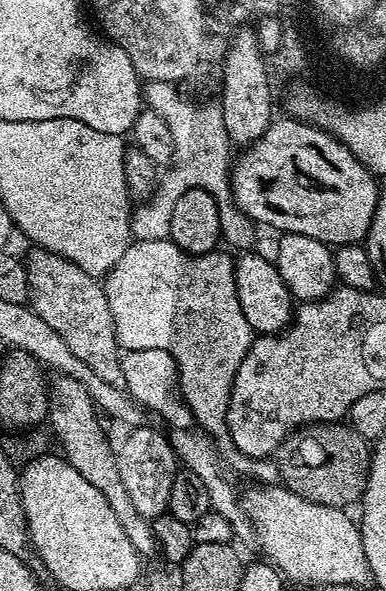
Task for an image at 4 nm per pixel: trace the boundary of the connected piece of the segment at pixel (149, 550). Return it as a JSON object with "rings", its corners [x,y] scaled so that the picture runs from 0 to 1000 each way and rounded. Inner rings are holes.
{"rings":[[[145,635],[135,641],[124,665],[124,719],[148,738],[158,755],[166,777],[225,816],[238,817],[251,829],[269,836],[272,846],[290,858],[293,870],[301,871],[303,883],[332,905],[334,917],[355,931],[368,946],[404,944],[415,939],[412,920],[404,917],[399,888],[345,854],[337,848],[334,832],[324,827],[324,819],[311,812],[311,792],[306,770],[288,758],[272,731],[256,714],[262,712],[254,690],[241,682],[233,667],[197,641],[176,636]]]}

